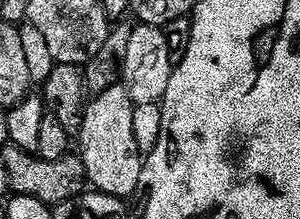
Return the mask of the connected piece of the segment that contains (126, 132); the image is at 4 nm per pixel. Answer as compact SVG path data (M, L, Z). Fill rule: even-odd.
M119 84L89 99L82 128L77 141L82 141L80 157L86 169L86 181L93 189L108 196L130 200L138 194L144 156L136 144L132 128L132 112L135 104L125 85Z

